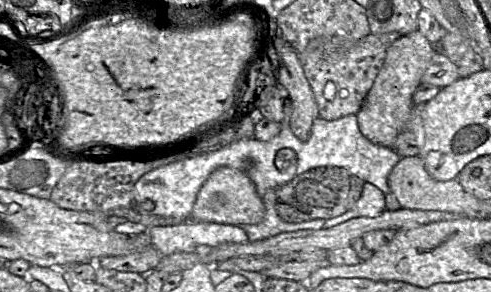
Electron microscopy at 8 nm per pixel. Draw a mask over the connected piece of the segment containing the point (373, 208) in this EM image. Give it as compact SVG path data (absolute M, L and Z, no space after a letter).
M365 182L361 196L355 205L344 214L326 220L322 229L328 229L352 218L376 217L384 210L386 210L385 194L373 184Z

